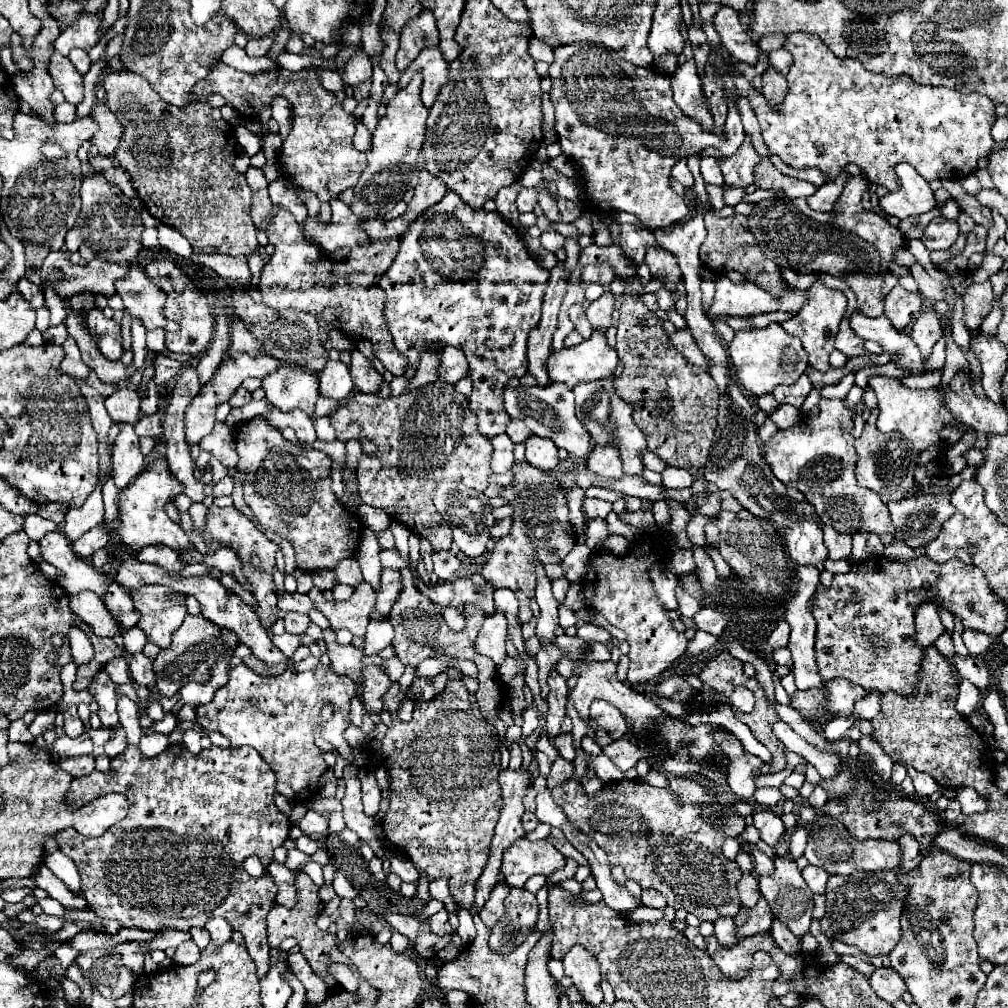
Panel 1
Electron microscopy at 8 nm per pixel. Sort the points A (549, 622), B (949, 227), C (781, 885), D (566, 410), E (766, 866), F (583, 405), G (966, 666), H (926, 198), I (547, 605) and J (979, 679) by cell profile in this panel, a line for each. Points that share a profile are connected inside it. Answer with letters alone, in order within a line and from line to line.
A I
B
C
D
E
F
G J
H

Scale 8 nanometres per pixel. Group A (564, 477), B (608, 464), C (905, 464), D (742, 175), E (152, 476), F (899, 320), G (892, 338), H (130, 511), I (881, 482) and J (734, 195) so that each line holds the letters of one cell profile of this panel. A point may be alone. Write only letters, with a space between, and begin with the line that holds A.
A
B
C I
D
E H
F
G
J

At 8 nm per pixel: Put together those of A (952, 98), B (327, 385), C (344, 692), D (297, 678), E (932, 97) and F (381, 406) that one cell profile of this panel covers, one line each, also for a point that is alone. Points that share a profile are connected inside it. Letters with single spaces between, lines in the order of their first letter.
A E
B
C D
F

